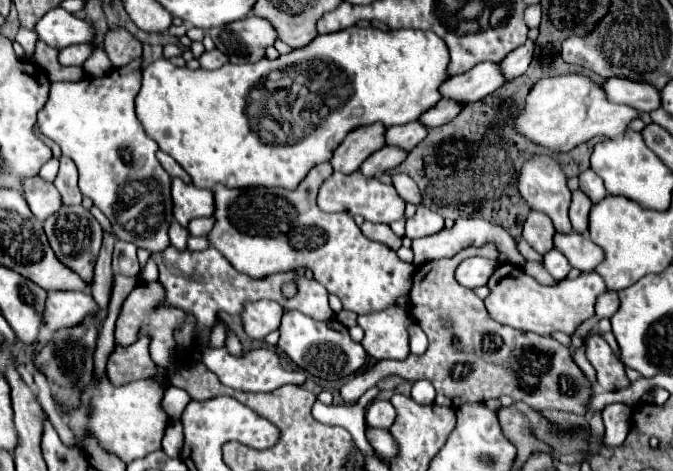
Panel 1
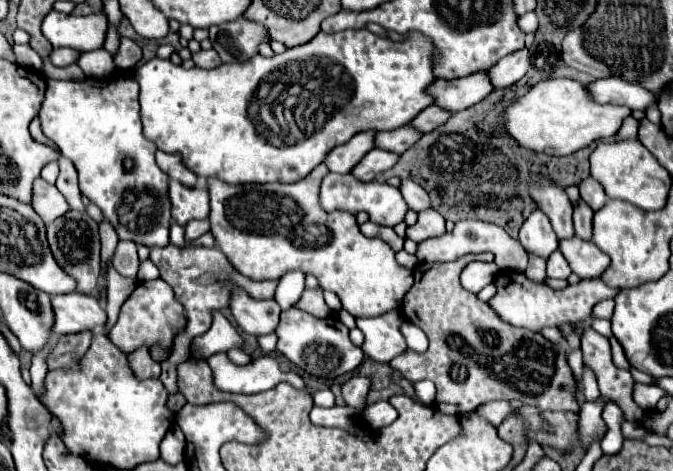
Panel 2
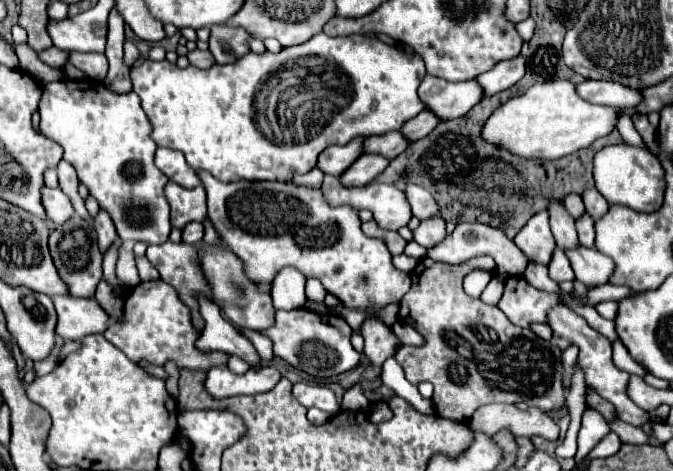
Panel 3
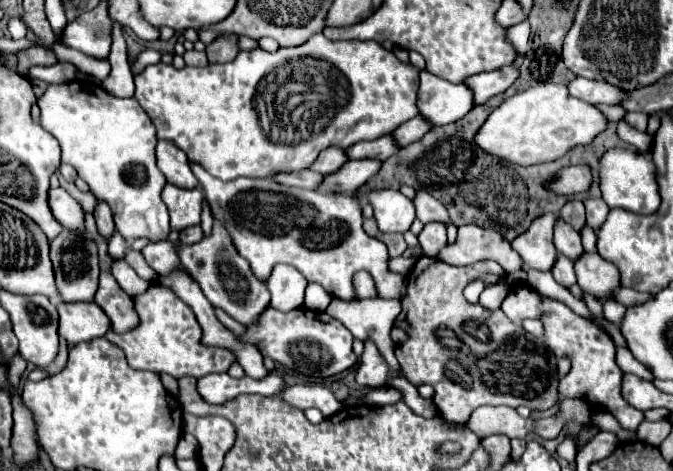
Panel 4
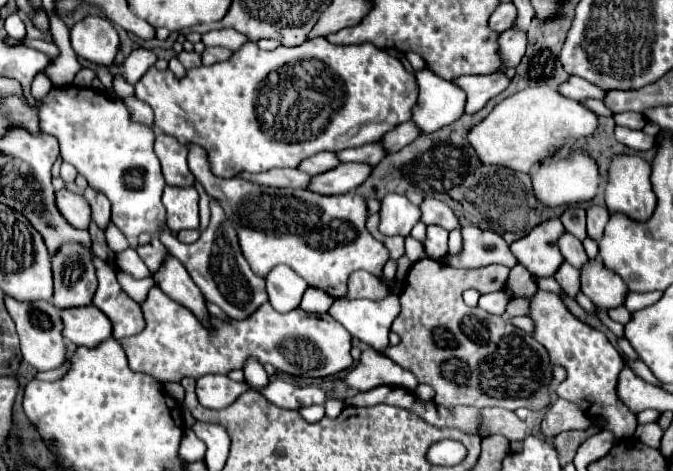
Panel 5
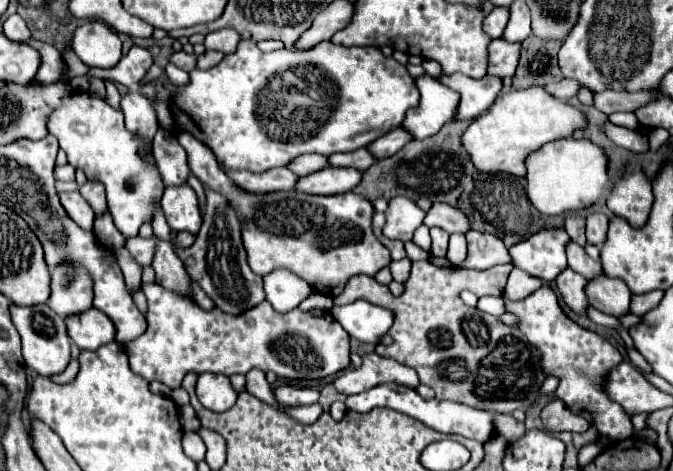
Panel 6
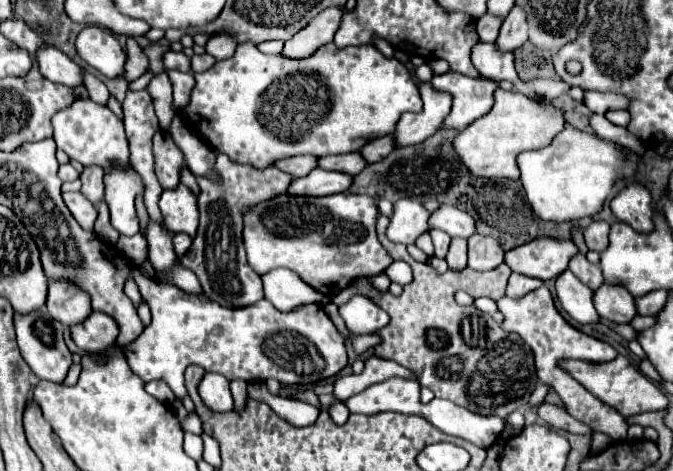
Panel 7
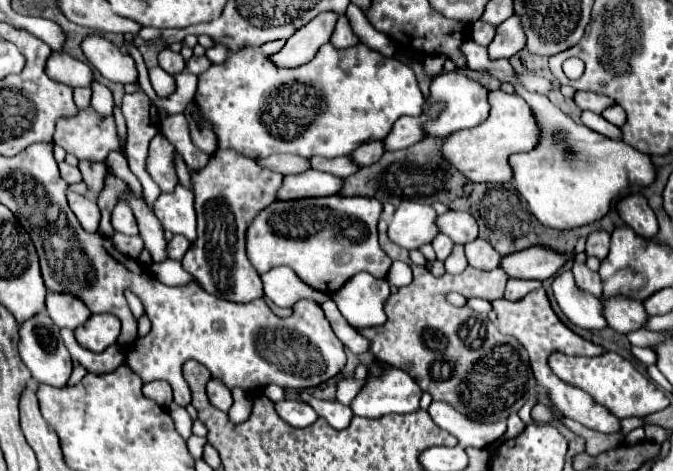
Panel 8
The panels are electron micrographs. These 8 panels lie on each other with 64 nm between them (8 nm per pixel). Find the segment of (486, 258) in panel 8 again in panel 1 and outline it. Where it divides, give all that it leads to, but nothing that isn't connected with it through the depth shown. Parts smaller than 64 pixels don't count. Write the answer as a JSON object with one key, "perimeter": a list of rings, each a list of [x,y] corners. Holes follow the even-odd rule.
{"perimeter":[[[460,218],[456,220],[456,224],[450,230],[444,230],[440,234],[434,236],[426,236],[420,240],[412,242],[412,252],[414,252],[414,262],[430,262],[430,260],[438,260],[438,258],[452,258],[456,256],[460,250],[468,248],[468,246],[484,246],[484,244],[494,244],[500,252],[498,262],[500,264],[514,264],[518,268],[524,268],[526,258],[520,254],[520,250],[516,248],[516,240],[500,226],[494,226],[486,220],[474,220],[474,218]]]}

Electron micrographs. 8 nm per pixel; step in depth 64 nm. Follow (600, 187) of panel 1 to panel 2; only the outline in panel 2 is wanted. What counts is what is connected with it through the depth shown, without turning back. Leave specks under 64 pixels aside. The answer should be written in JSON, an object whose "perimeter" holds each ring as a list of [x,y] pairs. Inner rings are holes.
{"perimeter":[[[588,178],[580,184],[580,198],[594,210],[598,212],[606,202],[608,202],[608,196],[604,194],[604,190],[598,186],[598,182],[594,178]]]}

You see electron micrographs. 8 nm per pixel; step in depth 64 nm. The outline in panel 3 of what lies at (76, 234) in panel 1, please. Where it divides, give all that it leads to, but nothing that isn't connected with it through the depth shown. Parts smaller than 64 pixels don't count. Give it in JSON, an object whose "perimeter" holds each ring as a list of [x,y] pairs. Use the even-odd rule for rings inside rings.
{"perimeter":[[[72,216],[72,222],[56,226],[56,230],[50,232],[50,254],[62,282],[68,286],[68,294],[74,298],[92,298],[102,278],[102,254],[98,250],[94,224],[80,216]]]}

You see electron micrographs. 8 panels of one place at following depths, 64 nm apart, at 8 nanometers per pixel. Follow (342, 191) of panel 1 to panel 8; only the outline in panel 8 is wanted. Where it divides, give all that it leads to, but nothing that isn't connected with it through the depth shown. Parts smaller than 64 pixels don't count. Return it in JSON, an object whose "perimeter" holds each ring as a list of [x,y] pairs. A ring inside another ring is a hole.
{"perimeter":[[[402,202],[388,224],[388,238],[404,250],[418,250],[438,236],[436,218],[436,210],[426,202]]]}

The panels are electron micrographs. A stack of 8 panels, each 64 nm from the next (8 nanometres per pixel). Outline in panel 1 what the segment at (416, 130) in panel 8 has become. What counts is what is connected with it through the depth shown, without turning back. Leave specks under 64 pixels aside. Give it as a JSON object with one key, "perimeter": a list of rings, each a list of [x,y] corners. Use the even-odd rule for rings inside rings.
{"perimeter":[[[480,64],[474,66],[472,70],[460,74],[460,76],[452,76],[448,78],[442,86],[440,86],[440,94],[442,98],[454,100],[460,106],[472,104],[482,100],[484,96],[492,94],[494,90],[498,90],[504,84],[504,80],[500,78],[500,68],[498,64]]]}

